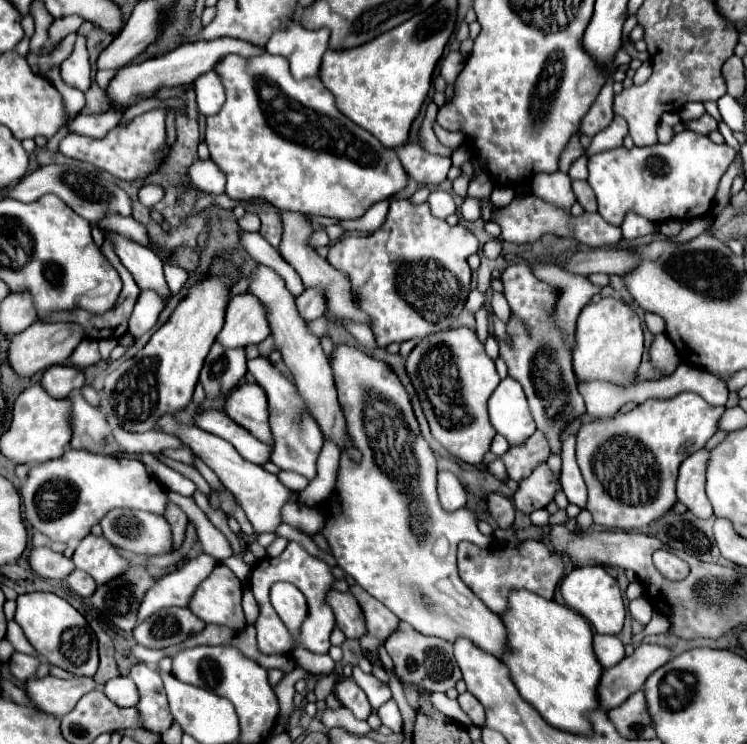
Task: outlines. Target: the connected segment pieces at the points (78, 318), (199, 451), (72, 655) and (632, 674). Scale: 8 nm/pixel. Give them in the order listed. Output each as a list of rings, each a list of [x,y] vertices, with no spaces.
[[[104,241],[102,255],[118,271],[118,275],[122,277],[122,283],[124,283],[124,287],[122,287],[122,291],[118,295],[116,305],[110,311],[106,311],[106,313],[90,313],[86,309],[54,311],[54,313],[38,319],[38,321],[44,321],[44,323],[58,323],[58,321],[78,323],[78,325],[82,325],[88,331],[90,339],[120,339],[120,337],[126,335],[128,319],[130,319],[130,313],[132,313],[132,307],[134,307],[136,299],[138,299],[140,289],[132,281],[128,269],[118,261],[110,241]]]
[[[168,414],[160,417],[156,431],[178,437],[184,445],[188,445],[192,449],[192,453],[196,457],[200,457],[218,475],[218,479],[236,495],[238,503],[246,511],[246,515],[248,515],[248,519],[250,519],[250,523],[252,523],[252,527],[258,535],[260,533],[274,533],[278,529],[278,525],[282,523],[281,509],[288,501],[288,497],[292,495],[292,491],[286,489],[278,481],[276,475],[272,475],[268,471],[264,471],[262,467],[258,467],[258,465],[246,461],[244,457],[240,457],[240,453],[228,441],[224,441],[216,435],[210,435],[208,431],[202,431],[196,425],[184,425],[173,415]]]
[[[26,593],[18,597],[16,621],[24,629],[30,645],[48,659],[50,665],[62,667],[72,675],[92,677],[98,669],[98,643],[86,619],[62,597],[54,593]]]
[[[638,645],[634,655],[624,657],[618,665],[604,671],[598,685],[602,707],[614,709],[622,705],[632,693],[644,687],[646,677],[672,659],[672,651],[662,645]]]

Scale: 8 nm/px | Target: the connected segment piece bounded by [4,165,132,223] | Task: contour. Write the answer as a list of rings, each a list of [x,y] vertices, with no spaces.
[[[44,165],[44,167],[36,169],[34,173],[28,173],[16,185],[12,185],[4,191],[6,197],[12,197],[12,199],[18,199],[24,203],[32,203],[38,197],[48,195],[48,193],[58,195],[66,205],[70,205],[70,209],[74,209],[78,215],[82,215],[90,223],[102,221],[106,215],[112,215],[112,213],[122,215],[122,217],[132,215],[132,199],[122,187],[118,187],[114,181],[102,179],[96,173],[90,173],[76,165]]]

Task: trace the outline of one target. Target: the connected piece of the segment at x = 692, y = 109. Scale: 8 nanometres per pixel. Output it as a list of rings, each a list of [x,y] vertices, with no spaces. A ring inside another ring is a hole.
[[[688,103],[682,111],[680,111],[680,117],[682,121],[692,121],[692,119],[700,119],[704,115],[704,105],[702,103]]]

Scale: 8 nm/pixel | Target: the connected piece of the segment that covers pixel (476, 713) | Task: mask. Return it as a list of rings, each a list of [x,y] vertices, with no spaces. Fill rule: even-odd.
[[[462,693],[462,695],[458,695],[458,703],[460,703],[460,707],[470,715],[470,719],[472,719],[472,723],[474,725],[482,725],[484,721],[486,721],[486,715],[484,715],[484,707],[482,707],[482,703],[472,695],[472,693]]]

